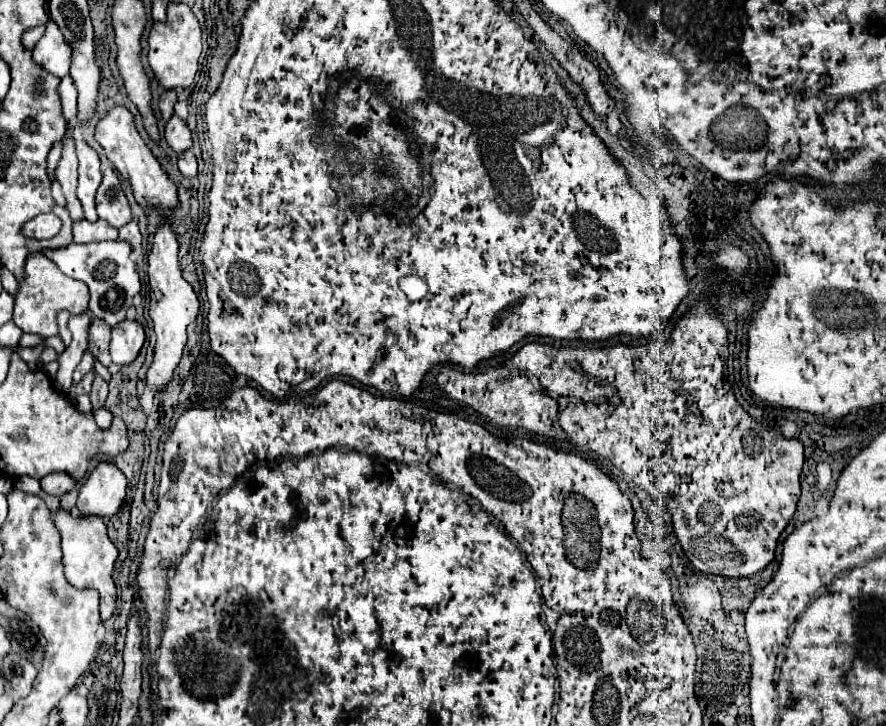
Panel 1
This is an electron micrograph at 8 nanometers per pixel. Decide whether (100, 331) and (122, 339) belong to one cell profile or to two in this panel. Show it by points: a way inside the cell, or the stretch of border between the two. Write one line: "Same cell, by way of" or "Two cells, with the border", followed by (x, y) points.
Two cells, with the border (112, 327), (112, 338), (110, 343), (110, 357), (112, 358), (112, 363)

